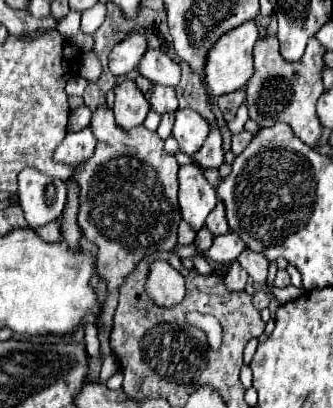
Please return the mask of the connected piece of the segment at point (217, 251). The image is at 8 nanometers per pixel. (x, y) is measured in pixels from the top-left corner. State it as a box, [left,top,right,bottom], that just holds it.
[205,232,245,264]

